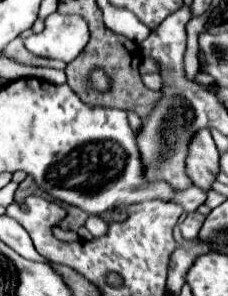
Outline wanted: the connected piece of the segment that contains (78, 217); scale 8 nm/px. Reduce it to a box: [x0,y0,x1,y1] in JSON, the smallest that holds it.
[61,207,89,231]

